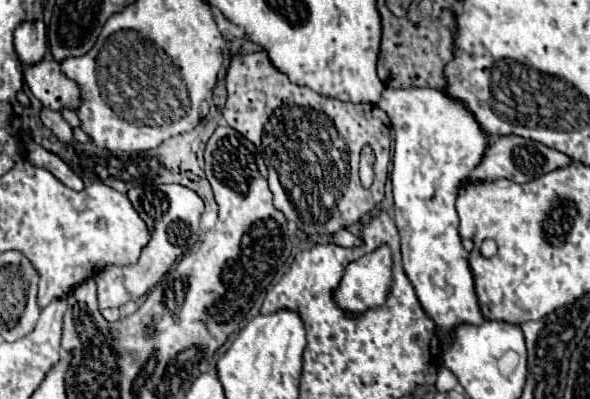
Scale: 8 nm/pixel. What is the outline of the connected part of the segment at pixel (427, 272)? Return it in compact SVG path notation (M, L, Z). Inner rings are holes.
M386 88L378 102L382 110L390 116L394 126L394 170L392 170L392 196L394 196L394 214L396 226L400 234L402 246L402 266L416 290L416 296L436 324L444 340L452 336L452 332L460 324L482 324L484 316L478 306L478 298L474 292L474 278L468 266L468 252L462 248L458 236L458 214L454 208L460 186L468 180L470 170L482 162L488 142L488 134L482 134L482 126L474 122L474 114L462 106L456 98L450 98L446 92L432 88Z

